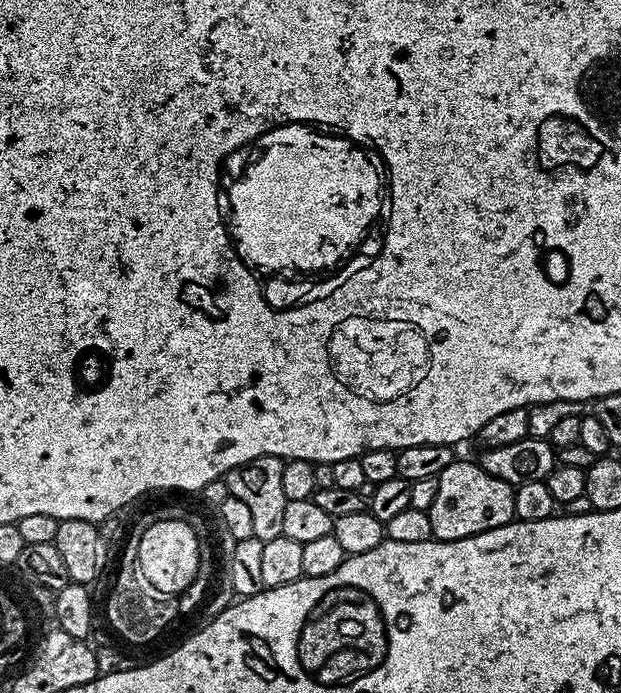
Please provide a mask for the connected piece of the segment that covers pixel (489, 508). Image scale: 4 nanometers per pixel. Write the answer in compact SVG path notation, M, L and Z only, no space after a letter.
M453 459L452 464L446 466L446 470L442 470L442 474L436 477L436 481L438 494L434 494L434 502L427 510L435 539L470 538L486 530L511 524L516 519L513 485L502 482L502 478L494 478L494 474L486 474L479 463Z

